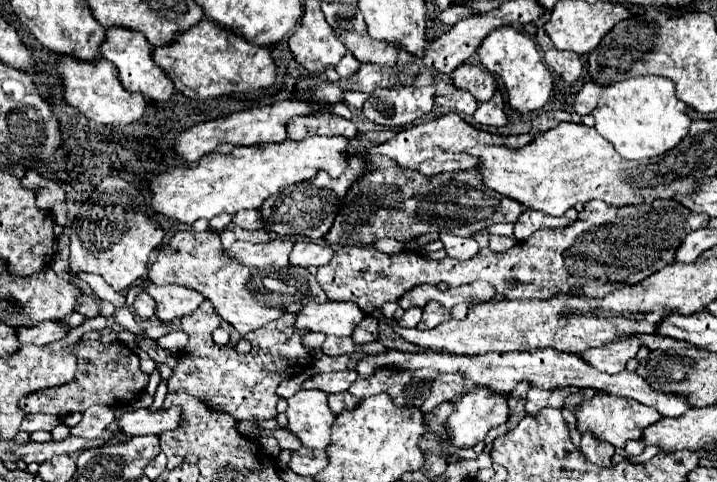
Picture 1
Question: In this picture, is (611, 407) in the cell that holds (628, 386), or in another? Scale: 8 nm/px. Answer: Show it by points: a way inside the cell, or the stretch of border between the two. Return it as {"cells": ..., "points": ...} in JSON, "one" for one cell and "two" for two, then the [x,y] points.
{"cells":"two","points":[[592,392],[601,391],[615,397],[637,400],[642,402],[642,404],[652,406],[663,417]]}

